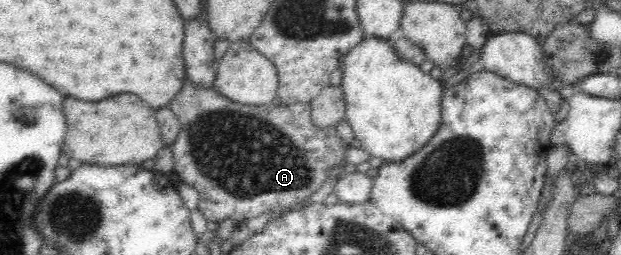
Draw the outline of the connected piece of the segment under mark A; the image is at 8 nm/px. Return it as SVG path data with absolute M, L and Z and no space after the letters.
M185 77L180 92L168 106L180 123L180 132L171 145L174 174L180 183L194 187L200 193L198 209L209 222L220 223L224 218L233 218L238 224L264 212L271 212L271 218L276 218L317 192L327 182L328 170L344 161L345 147L336 129L316 127L310 121L309 104L238 104L212 88L192 84Z

